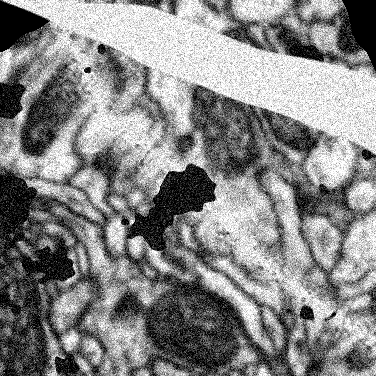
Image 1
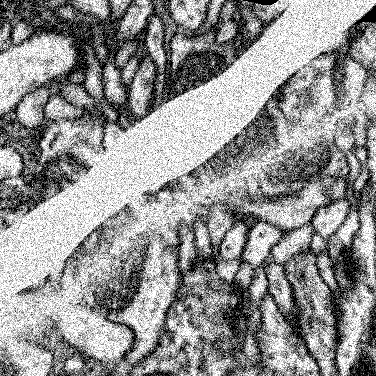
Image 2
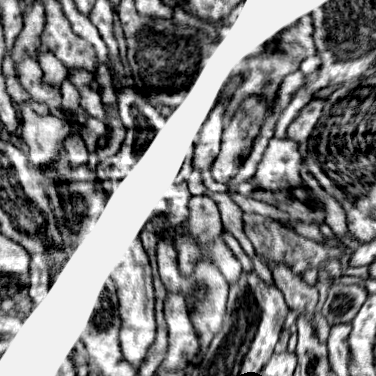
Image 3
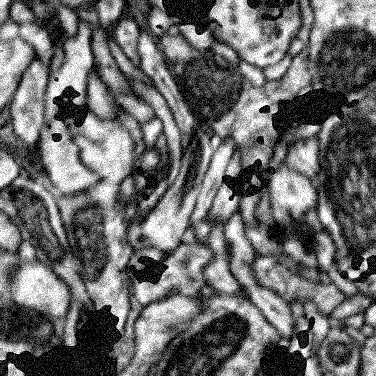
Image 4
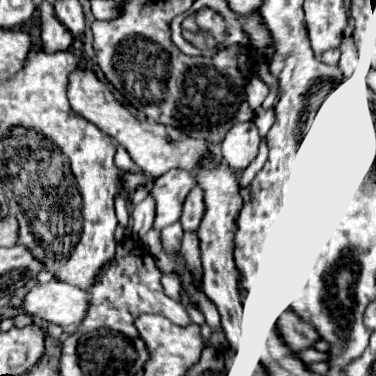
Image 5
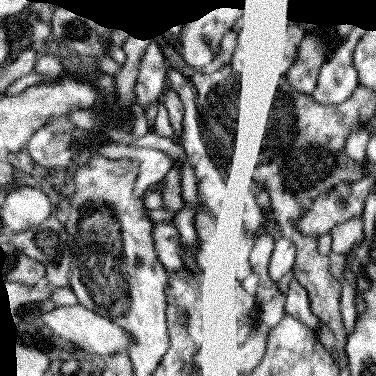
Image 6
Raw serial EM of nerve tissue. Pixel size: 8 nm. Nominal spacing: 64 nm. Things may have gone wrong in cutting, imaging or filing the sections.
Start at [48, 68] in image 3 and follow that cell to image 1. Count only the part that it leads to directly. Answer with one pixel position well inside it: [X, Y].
[297, 359]

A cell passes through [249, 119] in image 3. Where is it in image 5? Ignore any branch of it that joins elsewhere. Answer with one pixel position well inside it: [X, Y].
[170, 190]

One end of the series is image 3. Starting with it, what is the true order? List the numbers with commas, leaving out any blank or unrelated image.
3, 4, 1, 6, 2, 5

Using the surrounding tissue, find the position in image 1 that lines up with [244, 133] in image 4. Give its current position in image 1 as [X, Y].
[119, 293]

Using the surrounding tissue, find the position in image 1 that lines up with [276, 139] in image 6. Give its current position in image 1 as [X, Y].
[164, 322]

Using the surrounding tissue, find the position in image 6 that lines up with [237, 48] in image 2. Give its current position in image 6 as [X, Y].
[298, 73]

